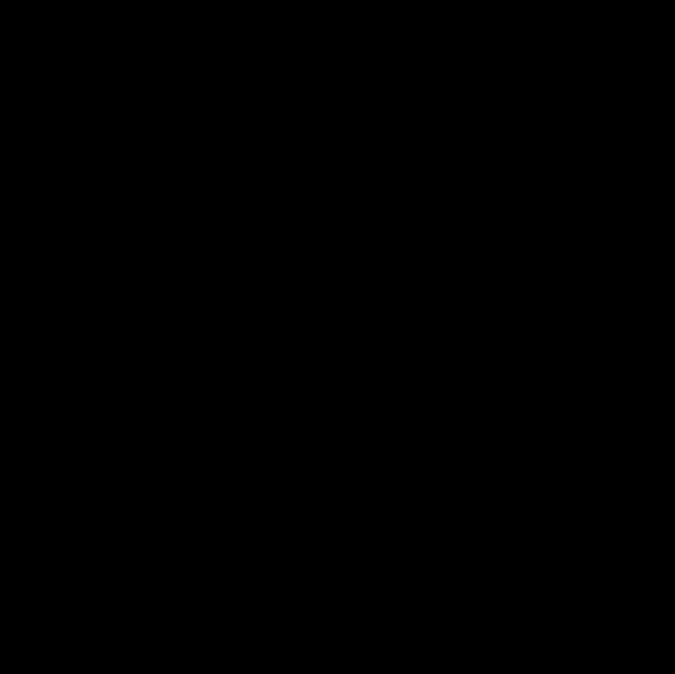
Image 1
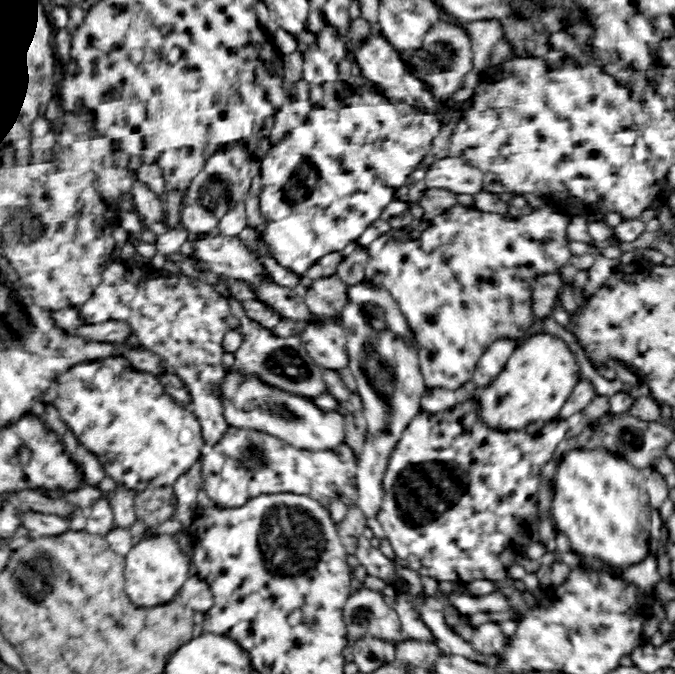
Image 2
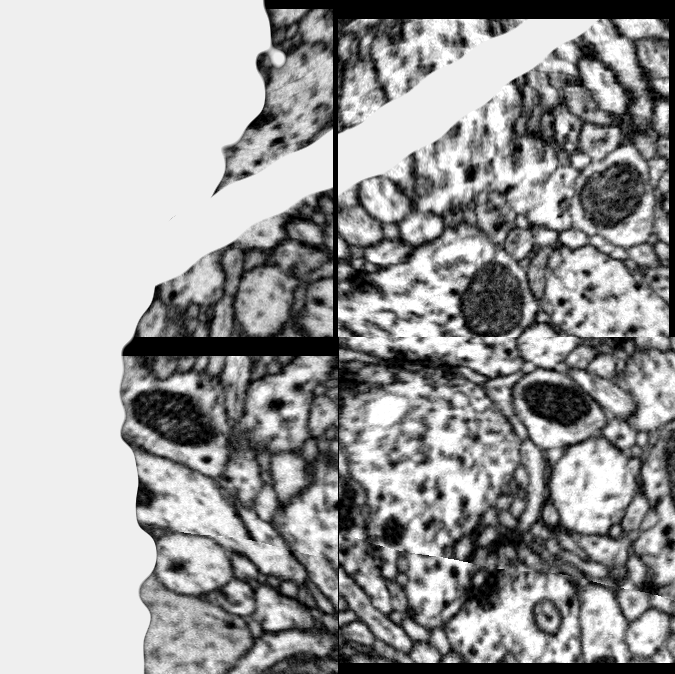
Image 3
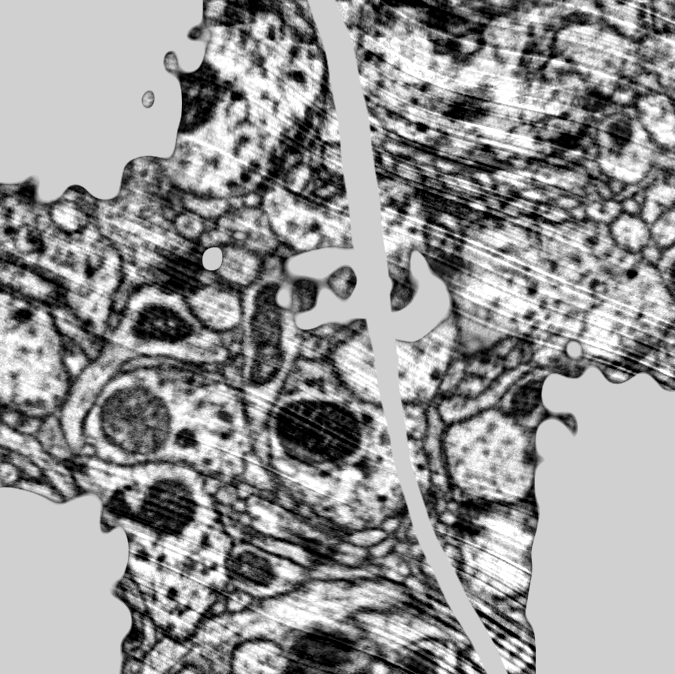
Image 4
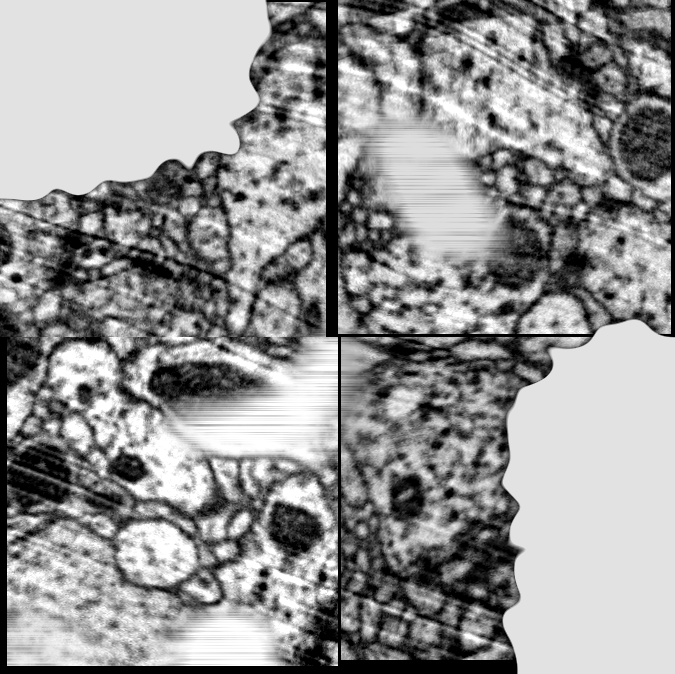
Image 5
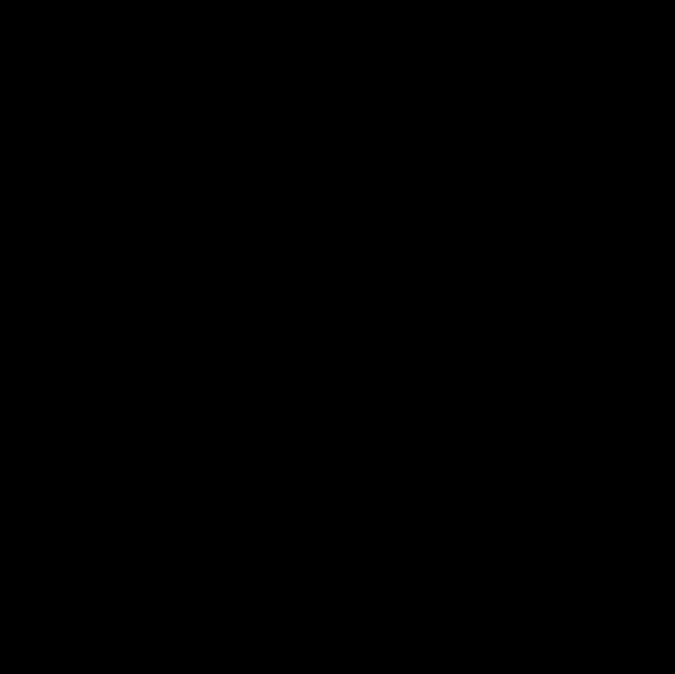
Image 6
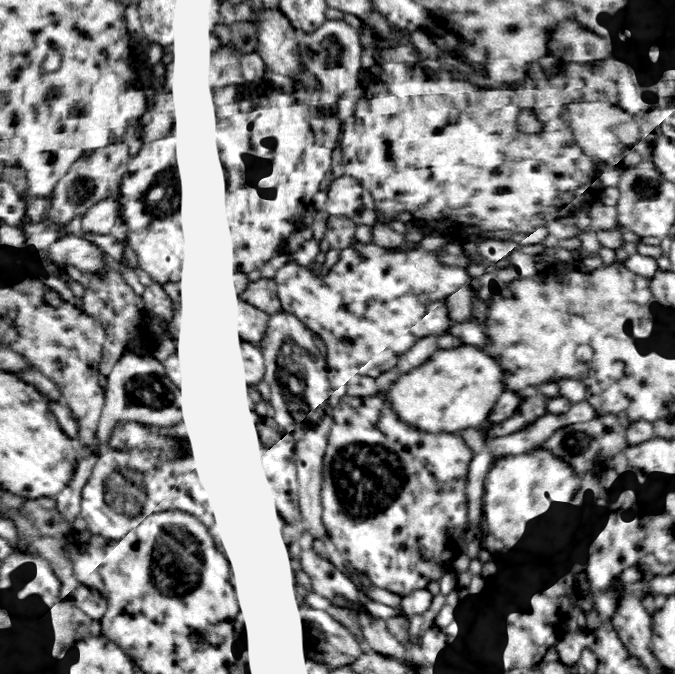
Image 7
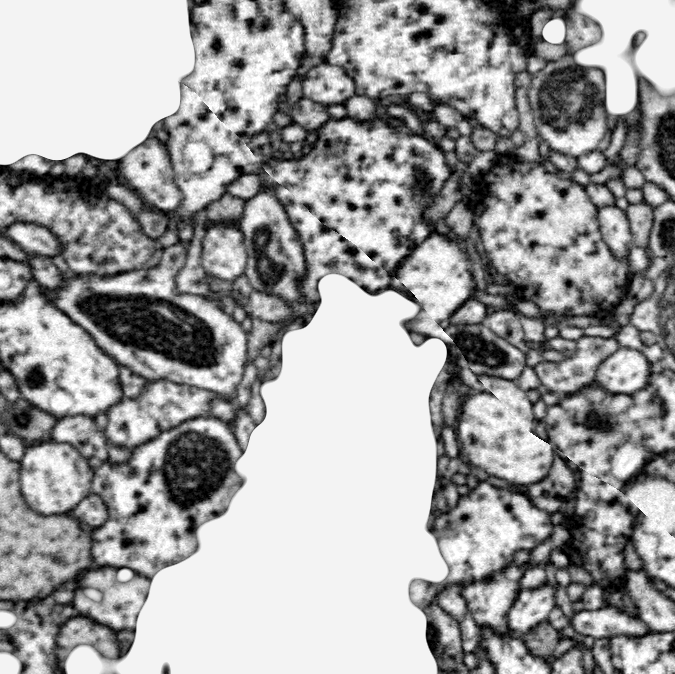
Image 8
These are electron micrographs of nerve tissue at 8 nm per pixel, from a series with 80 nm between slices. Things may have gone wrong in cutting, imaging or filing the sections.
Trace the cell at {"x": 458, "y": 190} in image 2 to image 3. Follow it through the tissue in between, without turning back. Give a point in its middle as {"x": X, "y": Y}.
{"x": 381, "y": 200}

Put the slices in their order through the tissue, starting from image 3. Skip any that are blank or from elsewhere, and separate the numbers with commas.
3, 5, 8, 2, 7, 4

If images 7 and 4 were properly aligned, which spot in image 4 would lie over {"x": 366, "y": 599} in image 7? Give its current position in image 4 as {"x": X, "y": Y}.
{"x": 306, "y": 532}

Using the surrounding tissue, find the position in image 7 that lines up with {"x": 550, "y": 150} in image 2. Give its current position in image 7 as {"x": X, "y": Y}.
{"x": 427, "y": 166}

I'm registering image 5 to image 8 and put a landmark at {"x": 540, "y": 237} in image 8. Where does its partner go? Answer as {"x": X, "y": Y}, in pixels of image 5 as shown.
{"x": 649, "y": 281}

